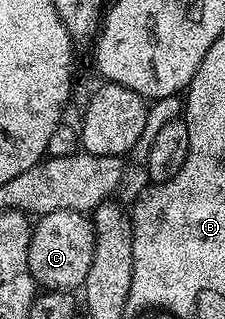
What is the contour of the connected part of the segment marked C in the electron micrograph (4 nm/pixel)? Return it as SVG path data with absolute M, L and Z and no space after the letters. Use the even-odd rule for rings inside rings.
M62 210L42 215L32 231L30 268L36 283L47 290L75 292L82 287L93 264L95 224L86 213Z

